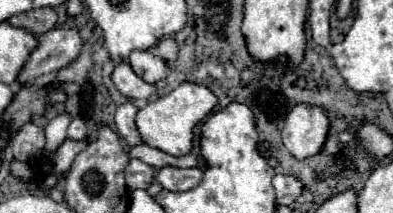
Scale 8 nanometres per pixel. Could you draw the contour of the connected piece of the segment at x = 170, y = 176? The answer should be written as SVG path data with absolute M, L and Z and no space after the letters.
M162 167L156 173L156 181L168 191L190 191L202 181L202 169L178 169L178 167Z

